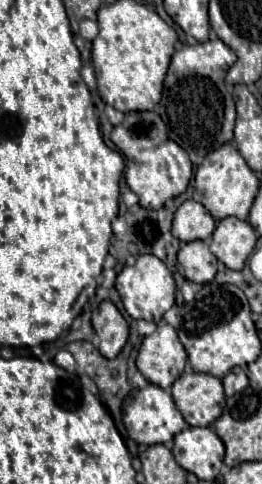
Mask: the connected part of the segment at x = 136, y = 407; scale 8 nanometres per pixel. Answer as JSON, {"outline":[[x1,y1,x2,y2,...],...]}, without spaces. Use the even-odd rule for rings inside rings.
{"outline":[[146,384,146,388,132,392,132,400,124,408,124,426,132,440,136,440,138,444,150,446,150,444,170,442,180,430,186,428,186,422,182,418,182,414,178,412,168,390,164,390,156,384]]}

